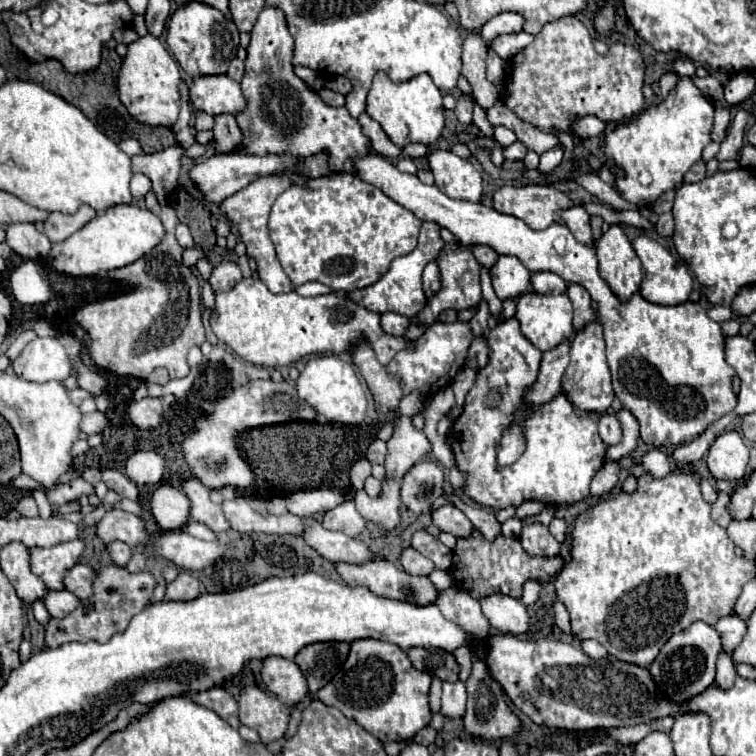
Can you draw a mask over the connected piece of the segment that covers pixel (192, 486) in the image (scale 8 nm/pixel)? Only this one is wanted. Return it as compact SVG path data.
M191 477L191 479L183 481L181 487L183 487L185 495L191 501L191 515L189 515L191 521L203 523L211 531L215 531L215 533L229 529L229 523L225 521L225 515L221 511L221 505L215 505L209 499L209 489L203 487L201 481L197 481L197 479Z

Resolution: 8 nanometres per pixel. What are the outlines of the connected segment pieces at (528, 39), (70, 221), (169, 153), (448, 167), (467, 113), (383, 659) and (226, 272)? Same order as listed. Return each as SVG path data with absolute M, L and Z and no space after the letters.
M525 31L513 33L513 35L499 35L499 37L495 37L491 41L491 51L495 51L501 59L507 61L507 59L515 57L521 49L525 49L527 45L531 45L533 43L533 37L535 35L525 33Z
M81 205L77 213L63 215L63 213L49 213L49 217L43 223L43 233L49 237L51 243L65 241L69 235L79 231L83 225L87 225L97 211L93 211L89 205Z
M173 145L159 153L153 153L153 155L131 157L133 173L143 173L151 179L159 205L165 205L167 193L171 189L175 189L175 185L177 185L183 153L185 153L185 149L181 145Z
M433 151L427 155L429 169L435 175L435 185L449 197L477 203L481 199L481 173L471 161L453 155L451 151Z
M467 95L457 97L457 107L455 107L455 117L463 127L471 125L471 115L473 115L473 101Z
M357 639L351 643L349 657L341 673L317 693L317 699L325 705L337 707L345 717L357 721L379 741L409 741L431 721L427 701L429 687L431 675L417 671L397 645Z
M221 261L213 269L213 273L209 277L209 283L211 283L213 291L219 293L219 291L229 291L241 279L243 279L243 275L241 275L241 269L239 269L237 263L233 263L233 261Z

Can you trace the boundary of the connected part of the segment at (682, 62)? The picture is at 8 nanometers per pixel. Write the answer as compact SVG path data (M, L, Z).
M679 57L673 62L674 72L679 76L694 77L696 67L694 63L686 57Z

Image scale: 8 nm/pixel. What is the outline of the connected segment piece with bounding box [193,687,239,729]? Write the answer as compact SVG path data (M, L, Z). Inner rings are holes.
M213 687L205 693L199 693L193 697L195 703L213 709L221 719L225 719L233 729L239 729L239 717L237 717L237 701L235 697L223 689L223 687Z

